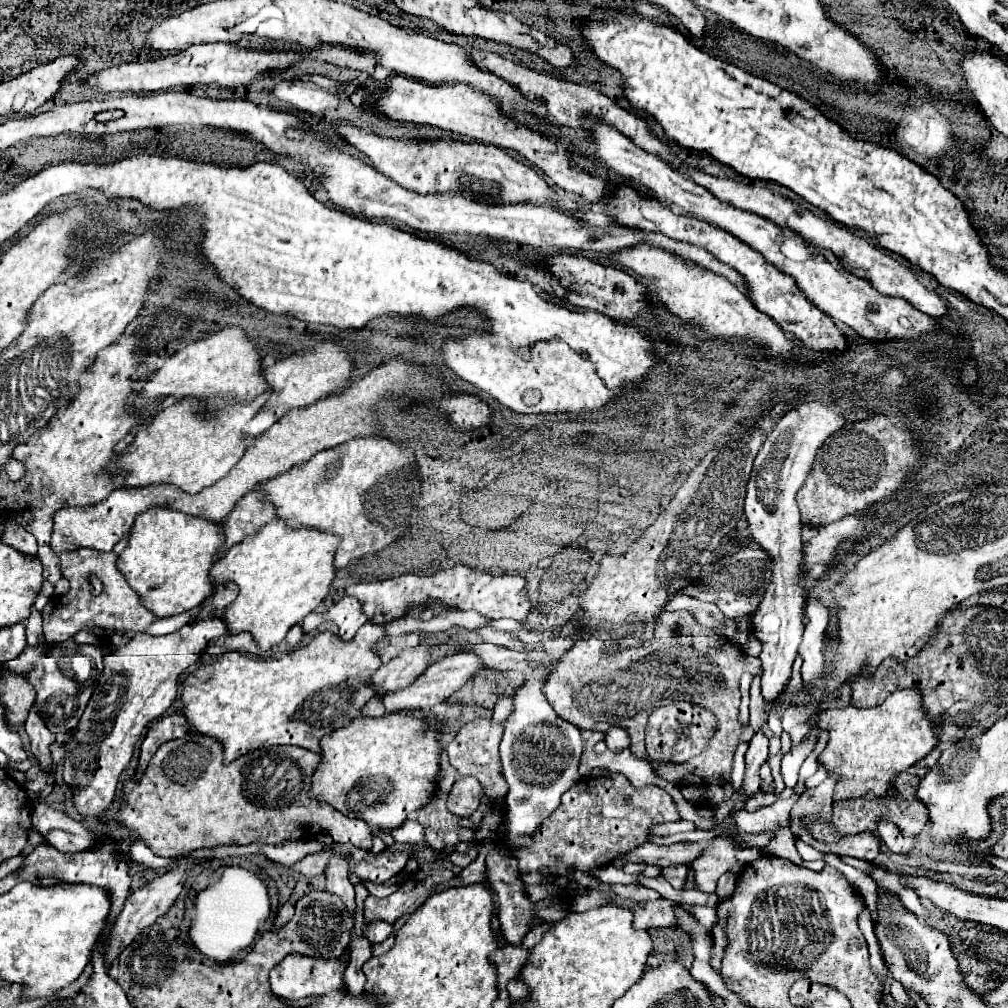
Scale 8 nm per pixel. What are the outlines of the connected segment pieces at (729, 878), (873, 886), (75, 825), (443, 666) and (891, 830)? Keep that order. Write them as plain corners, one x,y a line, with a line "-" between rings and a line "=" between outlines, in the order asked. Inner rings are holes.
724,873
720,879
718,879
718,897
720,899
726,899
726,897
730,897
732,893
734,893
734,889
736,889
736,877
738,875
734,875
734,873
=
828,853
824,861
826,865
830,865
840,871
851,884
863,896
866,907
872,915
872,919
878,919
877,899
879,896
879,888
876,882
865,872
858,870
850,865
842,862
838,855
=
44,803
34,805
30,821
32,829
38,831
46,839
46,843
62,853
78,853
94,845
94,831
=
456,653
456,655
450,655
450,657
444,657
440,661
436,661
434,665
430,665
412,685
396,691
396,693
388,693
382,703
384,703
384,709
386,713
392,713
392,711
406,711
406,709
426,709
426,707
432,707
448,697
452,697
466,681
472,673
476,673
476,669
480,667
480,659
474,655
474,653
=
878,819
878,833
886,847
894,853
908,853
918,843
918,837
904,837
898,825
888,819

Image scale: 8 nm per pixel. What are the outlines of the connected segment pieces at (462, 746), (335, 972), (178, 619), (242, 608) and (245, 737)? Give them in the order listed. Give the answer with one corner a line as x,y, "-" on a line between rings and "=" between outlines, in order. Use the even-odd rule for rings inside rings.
480,717
480,719
468,721
456,733
456,737
450,741
450,745
446,747
446,753
450,757
450,765
460,775
476,777
489,798
503,797
508,792
508,784
502,777
502,763
500,763
500,753
498,753
502,735
504,735
504,723
496,723
492,719
=
290,953
270,971
270,987
278,997
282,997
286,1001
304,999
304,997
310,997
310,995
328,995
330,991
344,987
342,973
344,973
342,959
322,961
322,959
306,957
306,955
300,955
300,953
=
198,607
179,615
159,619
150,625
145,632
154,636
172,633
189,623
194,617
196,617
196,613
198,613
=
282,519
266,523
258,533
234,545
214,565
216,583
226,585
234,581
238,585
238,597
230,605
230,611
226,611
230,633
250,631
264,651
280,643
292,625
298,625
328,597
330,583
336,577
334,553
338,545
338,535
292,527
=
368,621
350,641
340,639
336,633
324,631
310,639
304,647
298,647
296,651
290,651
274,661
256,661
248,653
240,651
222,653
214,663
202,665
184,679
182,701
190,729
222,739
226,763
254,749
272,745
298,745
320,753
320,739
330,731
350,725
354,717
360,717
364,705
376,695
372,675
378,671
382,661
374,651
374,645
382,637
382,627

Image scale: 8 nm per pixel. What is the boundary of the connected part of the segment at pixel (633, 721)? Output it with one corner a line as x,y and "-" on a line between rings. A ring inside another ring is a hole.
664,611
656,621
654,639
638,649
626,649
622,655
604,653
604,643
600,639
578,641
548,669
544,695
562,719
580,729
608,731
608,727
614,725
628,727
632,739
630,751
636,757
648,759
642,735
646,735
646,723
652,711
664,705
664,697
672,699
672,693
684,689
682,693
696,703
696,693
708,693
702,695
704,701
700,703
712,709
720,721
720,729
712,737
710,745
686,763
656,763
656,773
678,787
708,787
730,783
736,745
742,741
748,743
754,735
752,727
742,725
738,719
742,701
738,681
744,673
760,677
764,673
762,661
746,655
740,647
732,645
730,639
714,637
714,631
698,625
688,611
-
640,687
654,687
650,689
650,697
646,695
646,705
642,705

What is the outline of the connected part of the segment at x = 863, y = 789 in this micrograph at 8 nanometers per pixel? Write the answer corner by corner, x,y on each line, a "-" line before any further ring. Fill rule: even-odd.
914,687
894,691
874,709
858,709
854,705
826,709
818,715
818,727
830,731
828,745
818,759
828,771
840,773
842,777
838,789
834,789
834,799
838,801
846,797
864,797
868,793
876,797
894,797
894,779
938,745
942,721
926,713
922,693

